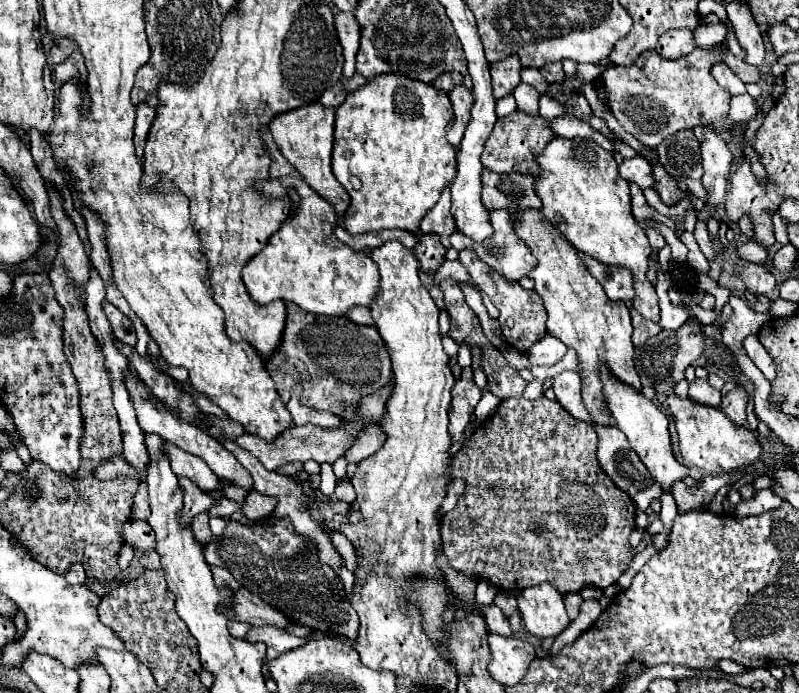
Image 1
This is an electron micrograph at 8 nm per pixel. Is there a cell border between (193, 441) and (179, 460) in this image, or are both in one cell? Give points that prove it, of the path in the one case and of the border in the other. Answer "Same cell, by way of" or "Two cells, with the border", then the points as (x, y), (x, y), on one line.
Two cells, with the border (163, 441), (169, 441), (180, 447), (180, 449), (203, 459), (221, 480)

